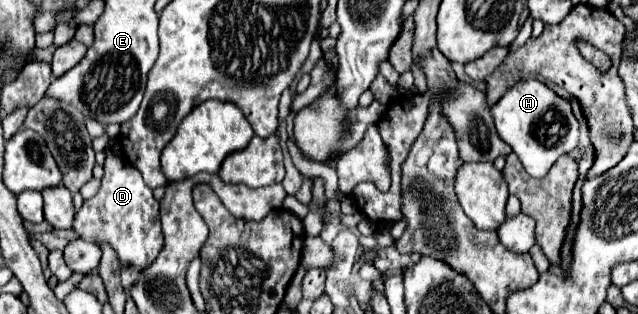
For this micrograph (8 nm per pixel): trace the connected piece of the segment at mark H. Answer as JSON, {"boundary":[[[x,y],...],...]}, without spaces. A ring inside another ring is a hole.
{"boundary":[[[524,80],[514,84],[492,106],[492,118],[496,124],[498,136],[512,146],[524,170],[534,178],[542,178],[562,154],[568,154],[578,146],[580,130],[578,130],[576,118],[572,116],[570,102],[554,94],[546,84],[538,80]]]}

